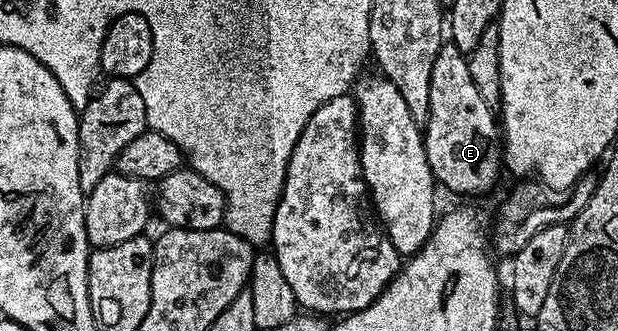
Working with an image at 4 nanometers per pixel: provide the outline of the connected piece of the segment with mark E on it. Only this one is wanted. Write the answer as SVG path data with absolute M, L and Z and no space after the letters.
M445 44L441 46L438 56L434 56L434 72L430 72L428 121L423 123L422 133L430 172L443 189L445 186L456 194L484 194L499 180L502 171L502 130L493 107L488 106L478 93L478 84L474 84L470 76L468 59L457 46Z

